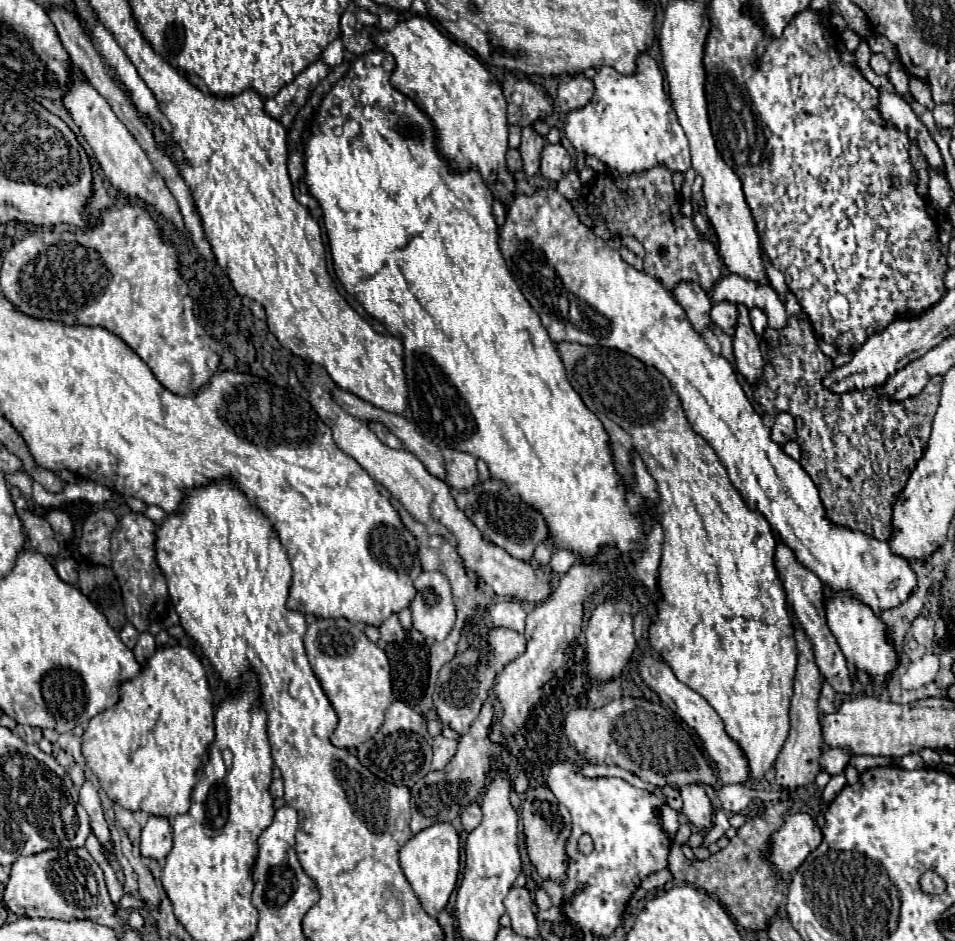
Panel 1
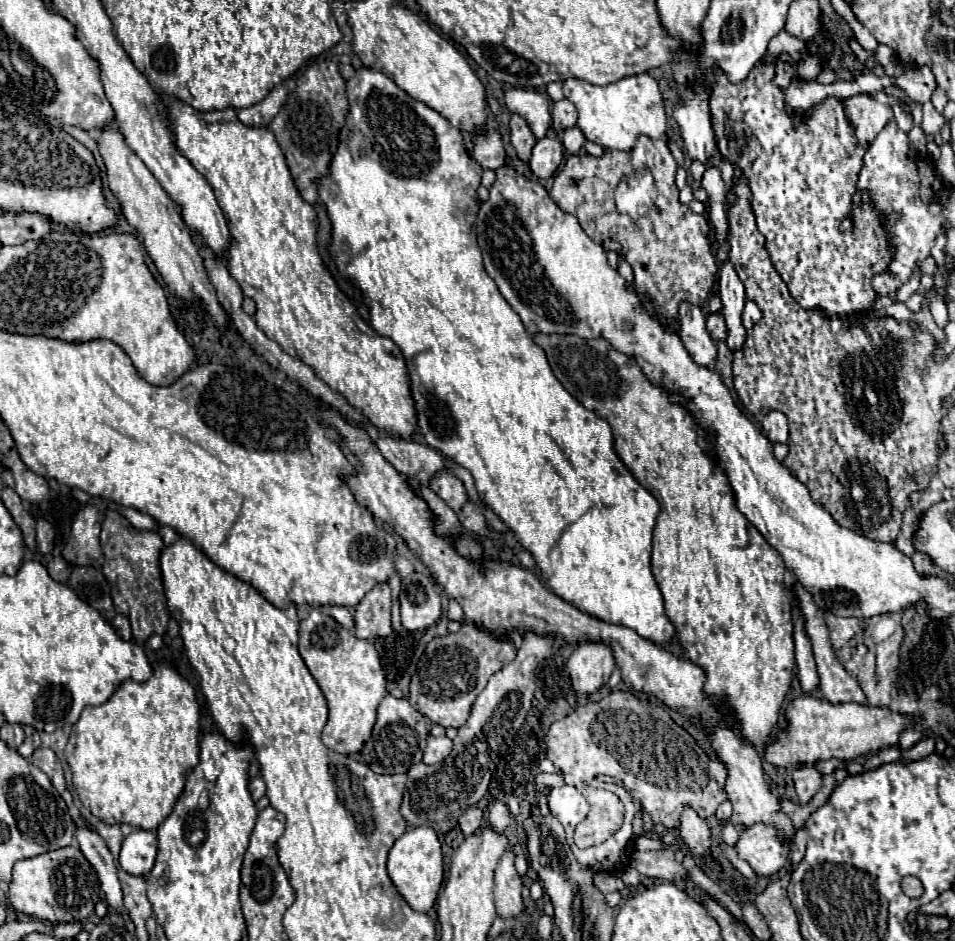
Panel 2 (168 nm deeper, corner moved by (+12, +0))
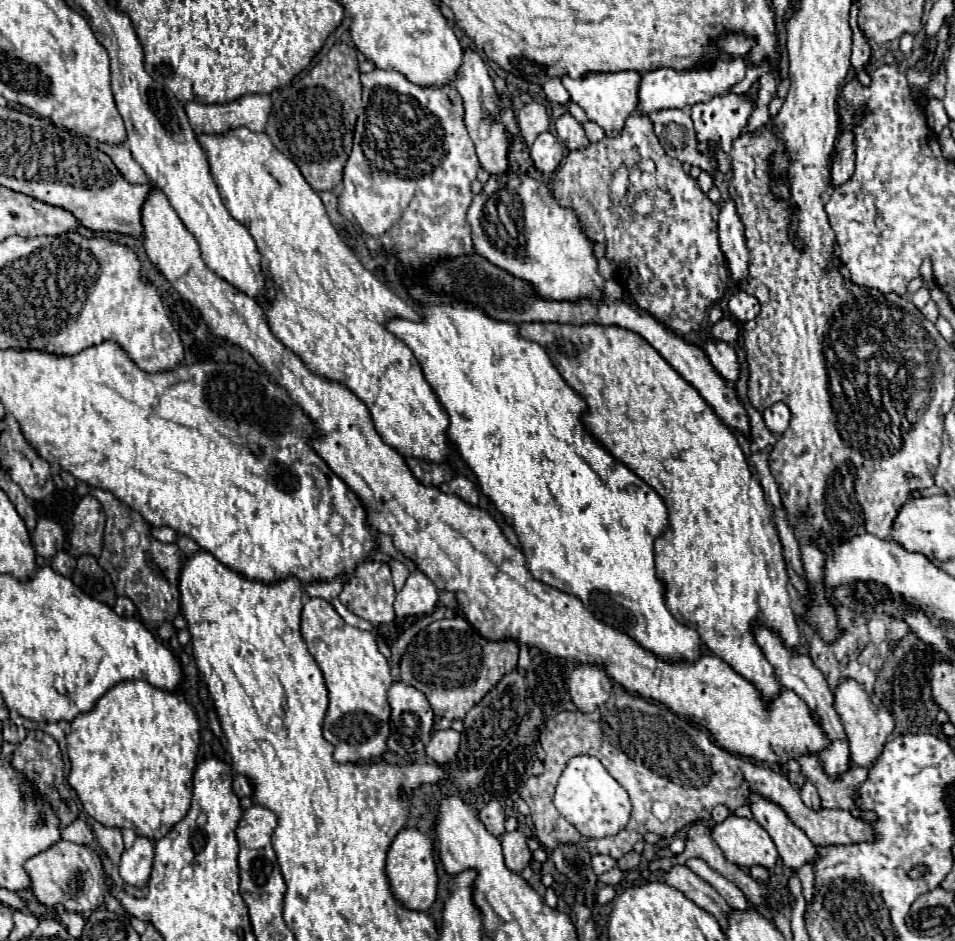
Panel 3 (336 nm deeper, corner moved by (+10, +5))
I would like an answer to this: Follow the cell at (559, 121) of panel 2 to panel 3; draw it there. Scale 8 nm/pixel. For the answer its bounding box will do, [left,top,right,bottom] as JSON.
[556,111,590,149]

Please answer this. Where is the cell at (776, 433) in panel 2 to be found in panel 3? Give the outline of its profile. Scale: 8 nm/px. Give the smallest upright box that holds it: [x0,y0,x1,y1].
[764,403,790,437]

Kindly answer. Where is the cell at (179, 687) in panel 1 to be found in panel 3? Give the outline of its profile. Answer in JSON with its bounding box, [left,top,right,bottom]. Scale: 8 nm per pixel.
[66,681,200,841]

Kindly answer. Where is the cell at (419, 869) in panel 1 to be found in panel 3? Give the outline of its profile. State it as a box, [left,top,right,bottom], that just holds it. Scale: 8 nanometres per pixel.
[386,829,438,911]

